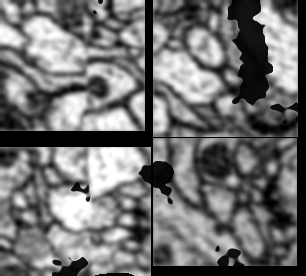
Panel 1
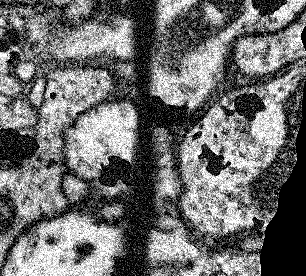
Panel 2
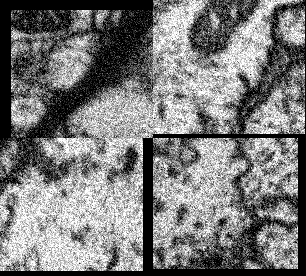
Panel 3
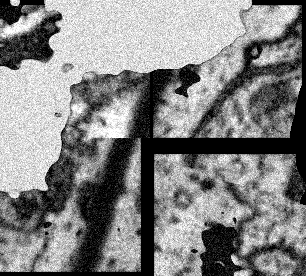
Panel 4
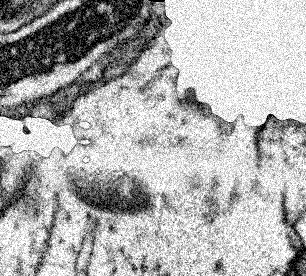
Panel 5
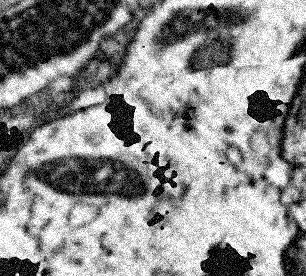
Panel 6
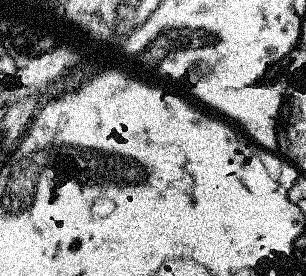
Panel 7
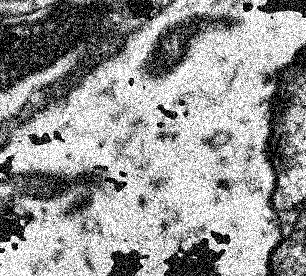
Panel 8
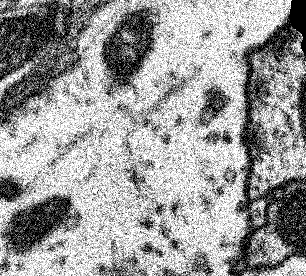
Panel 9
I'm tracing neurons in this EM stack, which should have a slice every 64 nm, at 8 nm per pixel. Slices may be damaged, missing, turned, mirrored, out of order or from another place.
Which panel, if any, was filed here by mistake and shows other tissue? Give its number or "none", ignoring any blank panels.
1

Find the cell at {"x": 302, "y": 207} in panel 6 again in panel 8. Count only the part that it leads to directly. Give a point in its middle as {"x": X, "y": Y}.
{"x": 288, "y": 218}

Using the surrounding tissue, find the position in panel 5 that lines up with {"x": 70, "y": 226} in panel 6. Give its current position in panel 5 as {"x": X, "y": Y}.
{"x": 85, "y": 242}

